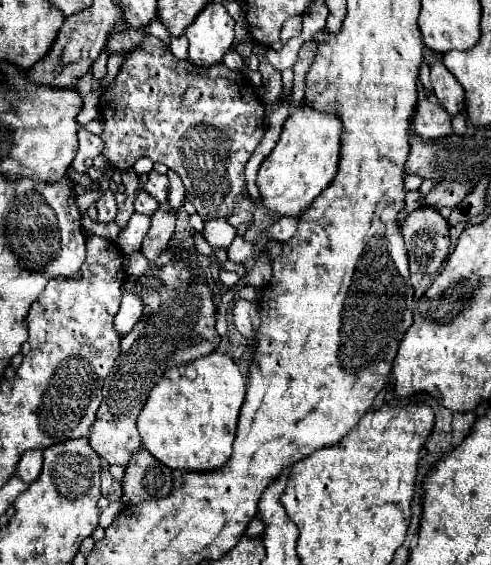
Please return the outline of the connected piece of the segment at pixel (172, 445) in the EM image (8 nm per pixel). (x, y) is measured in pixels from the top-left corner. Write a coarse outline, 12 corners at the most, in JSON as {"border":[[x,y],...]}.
{"border":[[198,357],[154,385],[142,445],[170,469],[230,459],[238,365]]}

